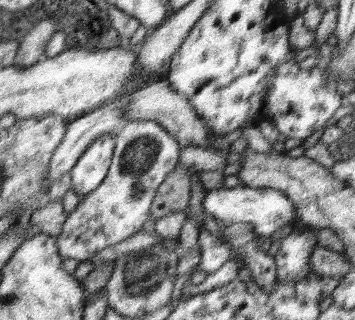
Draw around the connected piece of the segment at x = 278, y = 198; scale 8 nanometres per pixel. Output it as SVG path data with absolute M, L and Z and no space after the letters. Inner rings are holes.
M241 184L229 189L209 190L202 202L204 212L214 216L219 223L228 225L238 222L253 224L254 233L263 239L273 238L277 232L287 229L295 219L295 205L284 193L273 188L255 188Z

